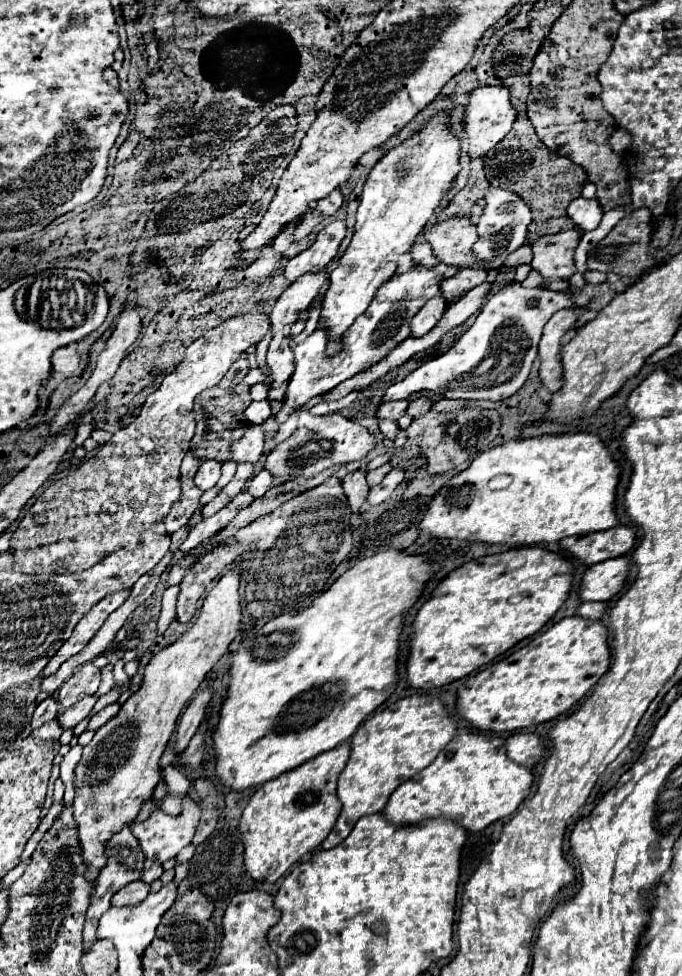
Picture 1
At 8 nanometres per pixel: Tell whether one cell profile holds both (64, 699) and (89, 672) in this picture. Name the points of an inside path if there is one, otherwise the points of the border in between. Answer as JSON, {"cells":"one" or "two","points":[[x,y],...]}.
{"cells":"one","points":[[65,701],[76,690]]}

